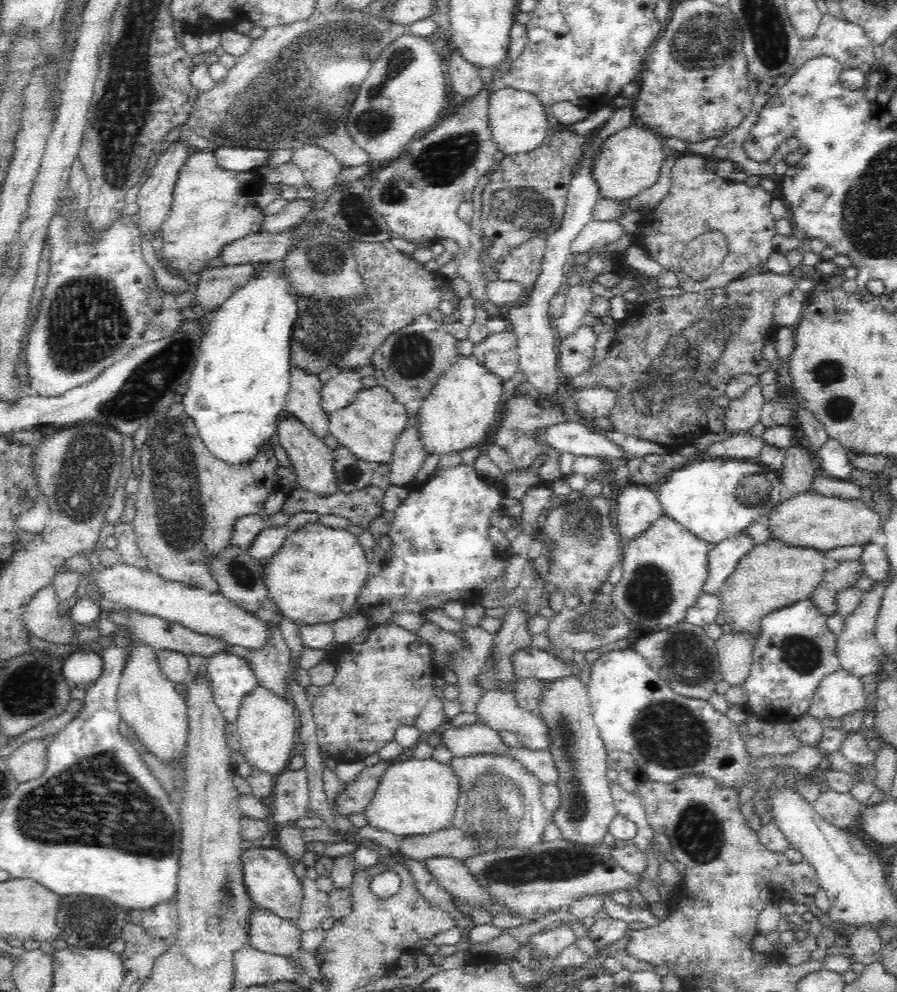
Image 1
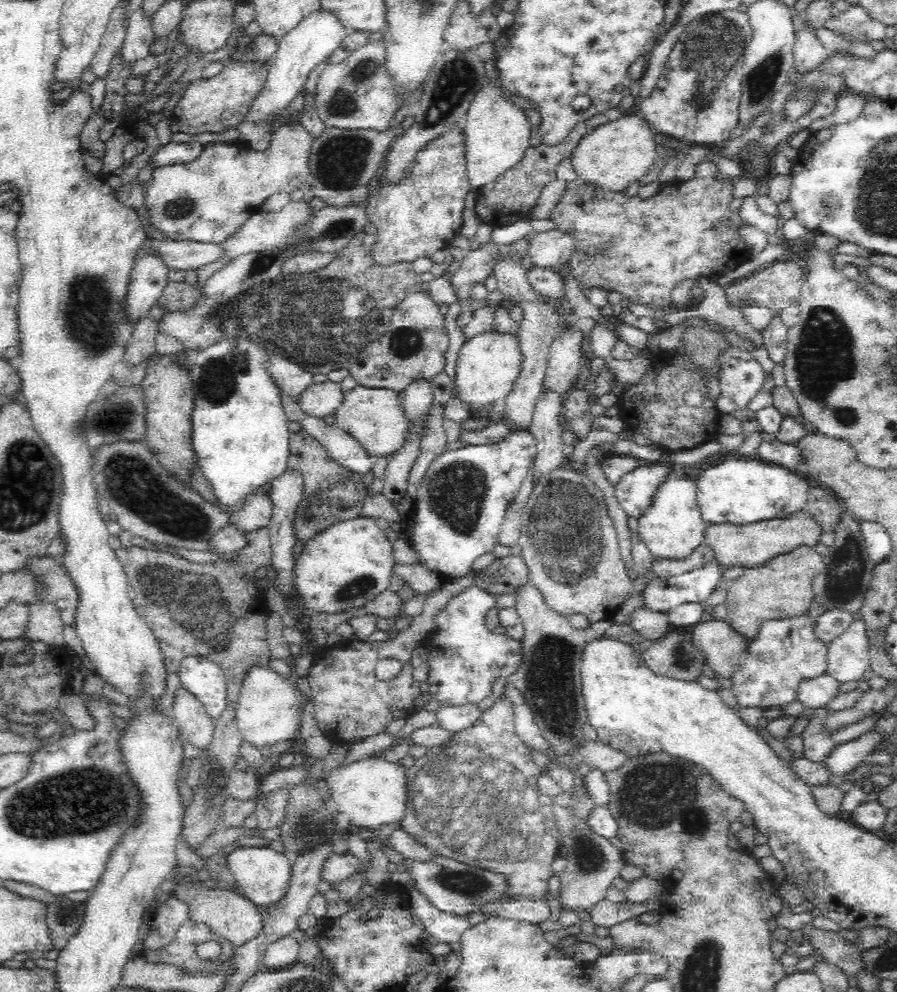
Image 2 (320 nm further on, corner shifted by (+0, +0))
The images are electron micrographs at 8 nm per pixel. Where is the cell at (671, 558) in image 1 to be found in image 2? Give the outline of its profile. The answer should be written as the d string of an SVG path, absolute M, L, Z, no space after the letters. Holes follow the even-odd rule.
M673 471L654 494L654 500L646 514L638 518L636 533L648 549L653 562L682 562L704 543L707 525L695 505L694 491L693 480L685 475L678 476Z

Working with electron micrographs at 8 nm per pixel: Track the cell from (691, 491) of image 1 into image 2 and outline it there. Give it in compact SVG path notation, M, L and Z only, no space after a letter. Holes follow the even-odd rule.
M728 458L724 462L718 462L710 468L706 467L706 470L702 470L702 472L698 472L698 476L693 480L695 505L707 526L716 526L716 524L749 525L753 522L786 517L795 510L806 508L806 489L809 482L810 480L803 473L790 471L762 460Z

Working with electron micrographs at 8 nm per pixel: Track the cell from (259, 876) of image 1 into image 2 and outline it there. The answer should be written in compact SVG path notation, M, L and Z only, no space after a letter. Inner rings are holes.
M240 847L232 851L227 857L227 875L243 890L244 897L258 907L272 907L280 903L288 892L291 879L290 860L284 852L274 851L272 848Z

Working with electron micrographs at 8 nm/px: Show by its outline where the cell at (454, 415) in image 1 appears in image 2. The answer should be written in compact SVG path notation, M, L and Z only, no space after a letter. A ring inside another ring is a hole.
M491 330L468 339L458 351L455 375L453 376L456 400L471 413L472 417L481 417L496 400L506 398L520 372L521 356L517 337L509 333Z

